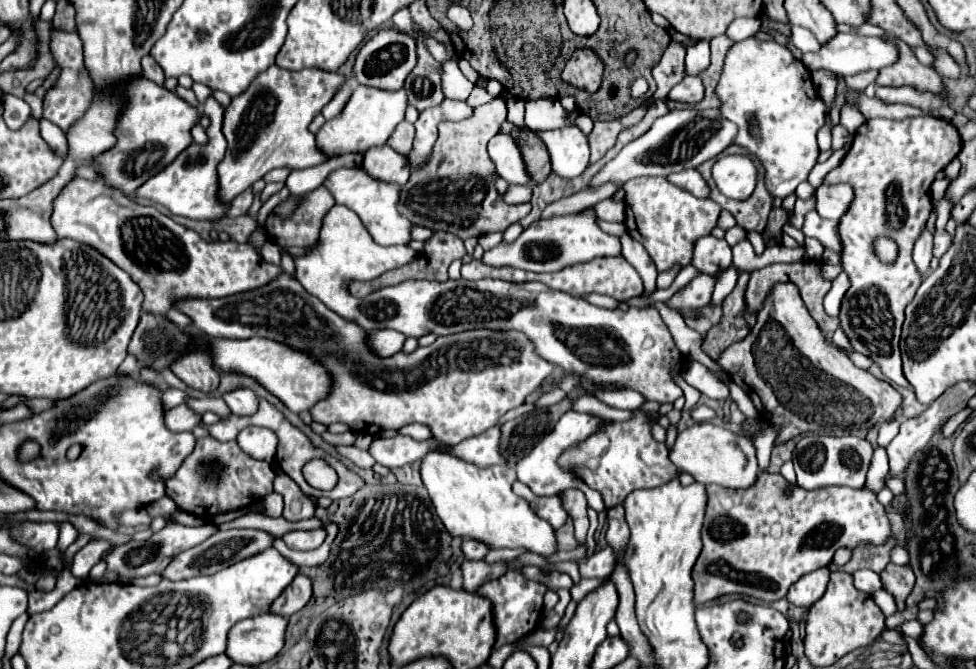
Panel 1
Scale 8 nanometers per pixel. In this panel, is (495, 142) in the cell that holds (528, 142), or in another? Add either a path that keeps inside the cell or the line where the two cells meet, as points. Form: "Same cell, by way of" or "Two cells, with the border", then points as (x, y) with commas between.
Two cells, with the border (499, 134), (510, 135), (518, 144), (524, 167), (527, 169), (531, 179), (531, 184)

